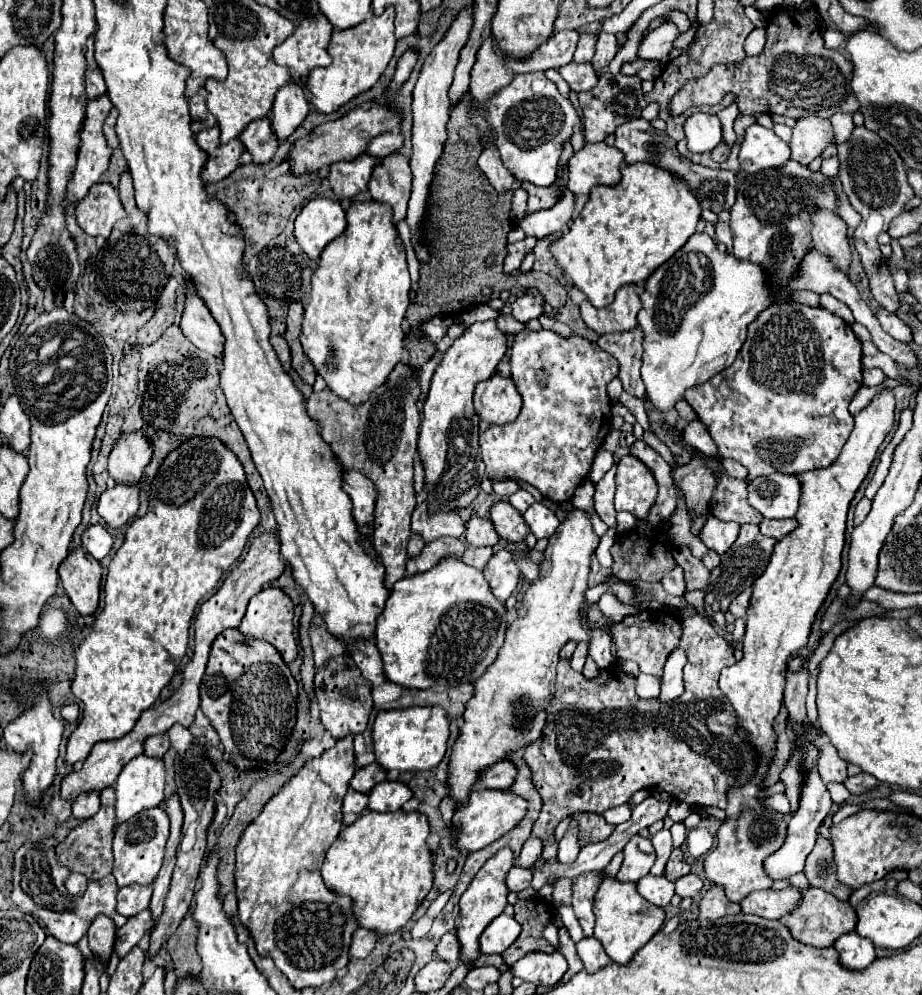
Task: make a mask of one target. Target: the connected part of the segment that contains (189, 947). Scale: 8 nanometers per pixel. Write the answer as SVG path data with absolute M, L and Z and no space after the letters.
M191 908L189 914L179 924L179 928L167 940L167 950L173 958L177 978L183 974L189 976L189 972L193 976L197 970L201 970L199 954L197 954L197 934L199 934L199 930L197 930L195 918L193 918L193 908Z

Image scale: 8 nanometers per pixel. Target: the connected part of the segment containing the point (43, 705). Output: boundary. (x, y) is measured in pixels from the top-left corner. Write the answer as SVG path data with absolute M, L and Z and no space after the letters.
M35 686L35 700L33 706L29 710L25 710L19 718L15 718L7 728L5 728L5 742L13 752L33 752L31 764L27 768L27 772L23 772L21 780L23 780L23 794L25 794L25 802L27 804L37 804L39 798L43 796L43 792L53 784L53 776L55 776L55 762L59 758L59 744L63 738L63 730L65 730L65 722L53 716L53 706L51 700L45 694L45 686Z

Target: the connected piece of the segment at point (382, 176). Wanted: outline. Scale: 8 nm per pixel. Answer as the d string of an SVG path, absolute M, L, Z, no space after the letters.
M401 154L383 158L373 170L369 192L375 202L353 202L347 210L345 232L329 242L319 258L299 338L305 356L327 388L349 404L367 400L403 358L403 318L409 306L411 278L395 224L405 218L411 196L409 160Z

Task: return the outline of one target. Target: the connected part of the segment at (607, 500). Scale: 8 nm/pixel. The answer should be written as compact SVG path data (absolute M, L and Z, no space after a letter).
M613 466L599 482L595 483L595 494L593 496L594 509L599 518L609 526L617 526L615 520L615 508L613 508L613 492L615 492L615 472L617 468Z

